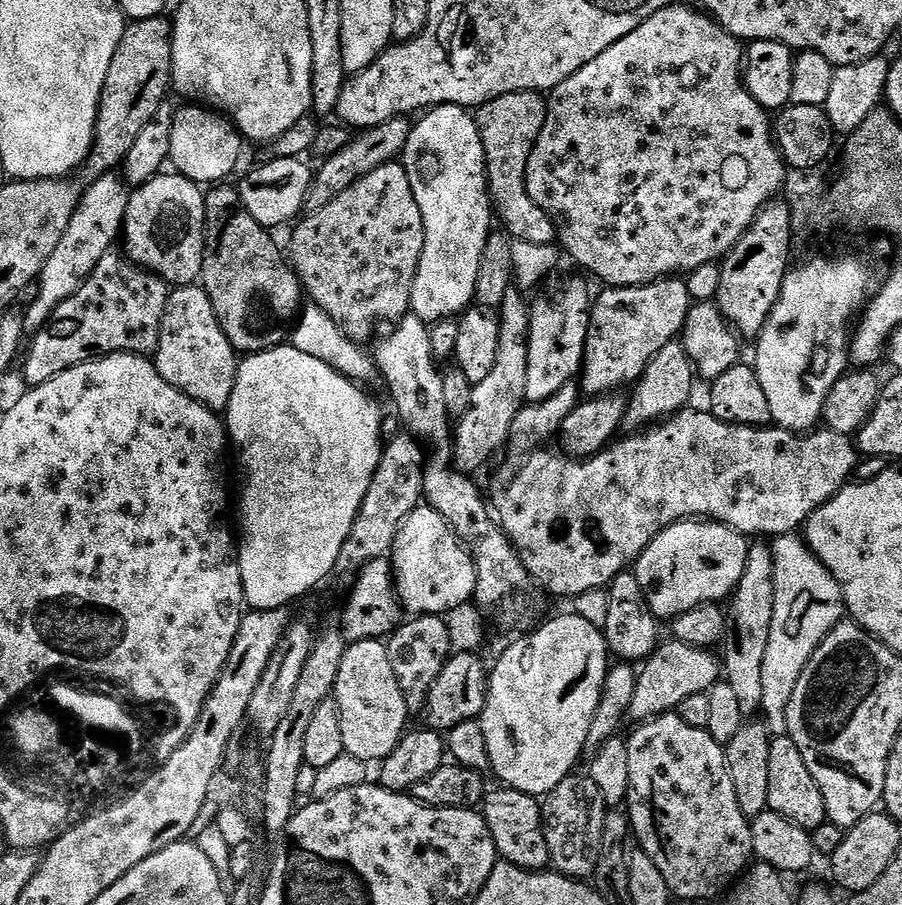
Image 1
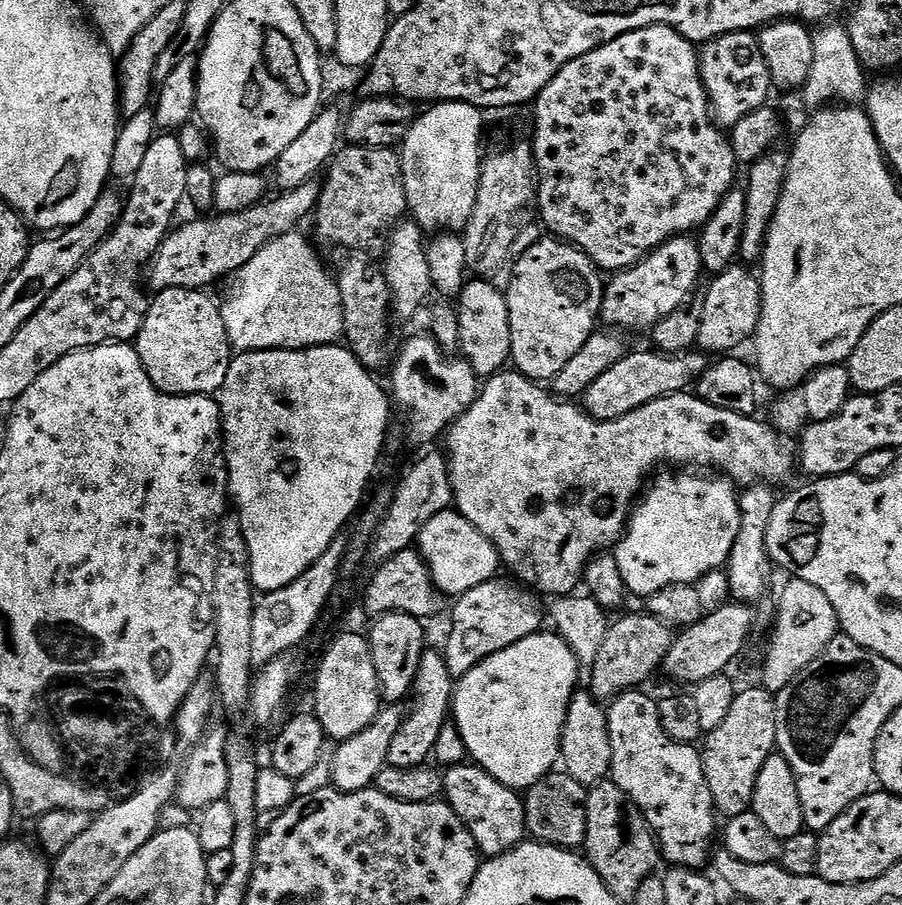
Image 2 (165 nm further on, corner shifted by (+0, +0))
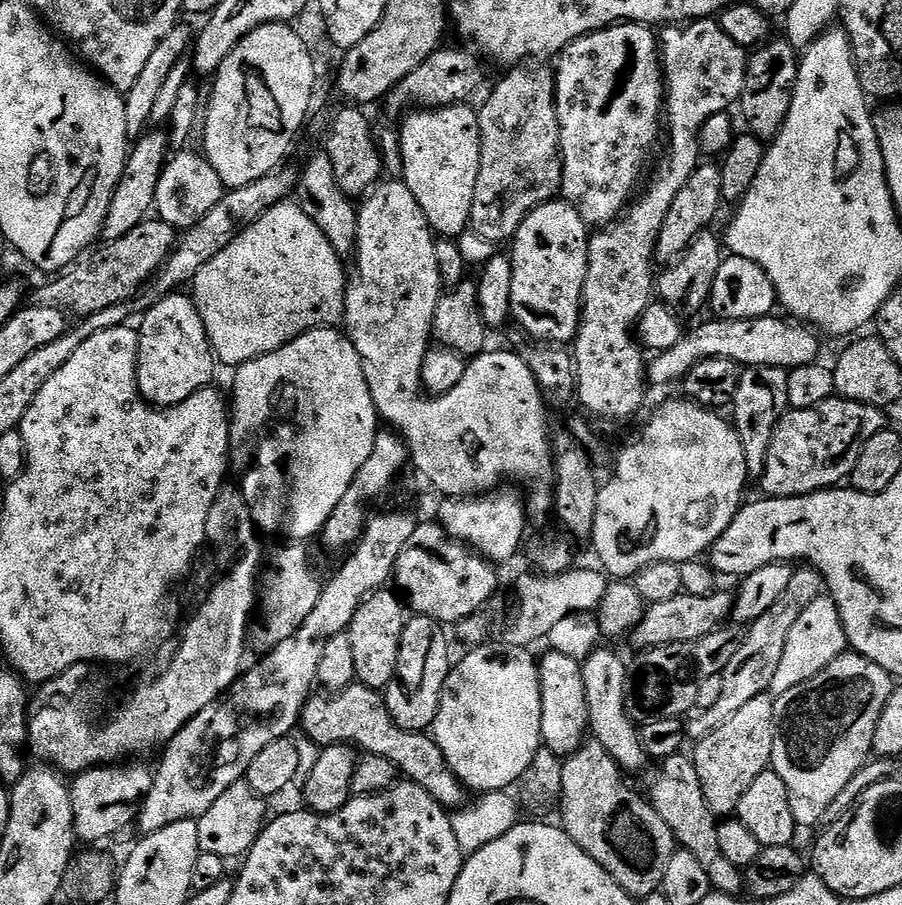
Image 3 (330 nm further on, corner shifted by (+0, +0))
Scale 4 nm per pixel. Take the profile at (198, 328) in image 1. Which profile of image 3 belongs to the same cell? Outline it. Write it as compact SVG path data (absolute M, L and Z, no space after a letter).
M184 294L160 297L138 324L140 348L136 352L136 384L140 395L159 409L186 402L186 398L198 390L209 387L218 369L216 353L212 351L195 299L188 294L180 295Z

